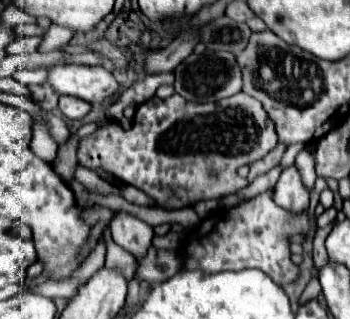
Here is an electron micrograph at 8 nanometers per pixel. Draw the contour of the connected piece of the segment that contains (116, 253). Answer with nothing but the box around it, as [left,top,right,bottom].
[106,240,136,280]

